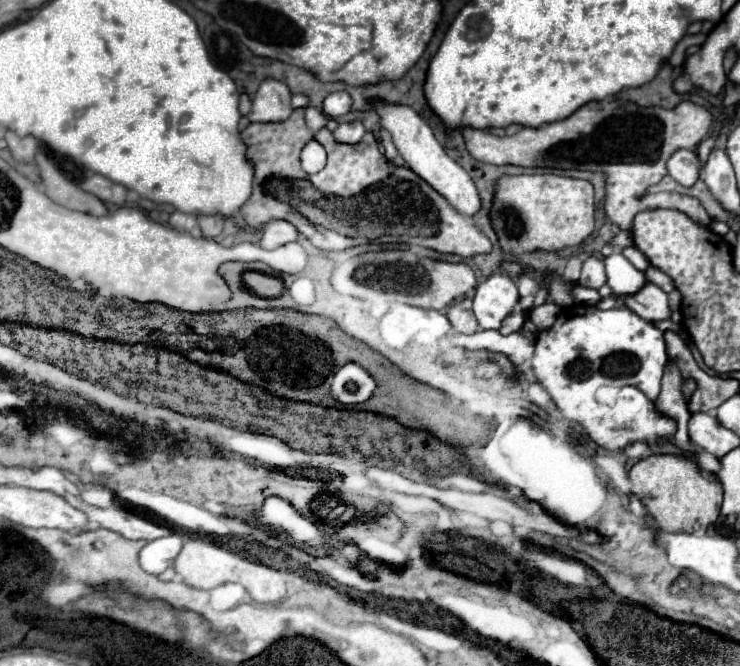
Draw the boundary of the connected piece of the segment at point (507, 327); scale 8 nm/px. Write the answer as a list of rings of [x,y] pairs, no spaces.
[[[512,311],[512,315],[508,315],[500,327],[500,333],[514,333],[520,331],[524,325],[524,313],[522,311]]]

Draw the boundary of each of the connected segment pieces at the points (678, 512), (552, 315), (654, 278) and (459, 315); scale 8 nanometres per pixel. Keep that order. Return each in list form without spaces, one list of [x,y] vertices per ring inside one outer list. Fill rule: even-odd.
[[[650,455],[632,465],[630,473],[632,493],[646,505],[658,527],[664,531],[706,529],[718,519],[718,507],[722,503],[722,485],[716,475],[698,467],[698,463],[686,455]]]
[[[546,301],[544,305],[532,309],[530,319],[532,319],[532,323],[534,323],[538,329],[548,329],[548,327],[556,321],[556,315],[558,315],[558,313],[560,313],[560,307],[558,307],[556,303],[552,303],[552,301]]]
[[[650,265],[650,283],[658,285],[658,287],[660,287],[664,293],[670,293],[670,291],[674,289],[674,283],[672,283],[672,279],[670,279],[666,273],[662,273],[660,269],[652,267],[652,265]]]
[[[464,297],[464,299],[458,299],[454,301],[448,311],[446,311],[446,317],[450,319],[450,323],[464,335],[472,335],[476,333],[478,329],[478,323],[476,323],[476,317],[472,313],[472,299]]]

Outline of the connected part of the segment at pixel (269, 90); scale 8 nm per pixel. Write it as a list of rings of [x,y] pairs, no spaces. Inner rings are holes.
[[[264,79],[252,99],[252,111],[248,115],[250,123],[270,123],[284,121],[292,113],[290,89],[278,79]]]

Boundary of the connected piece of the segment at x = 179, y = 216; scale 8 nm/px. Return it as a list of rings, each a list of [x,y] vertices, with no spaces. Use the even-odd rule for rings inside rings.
[[[174,211],[170,215],[170,221],[168,221],[170,227],[178,229],[178,231],[188,231],[192,237],[200,237],[202,231],[198,227],[198,219],[196,215],[190,215],[190,213],[182,213],[182,211]]]

